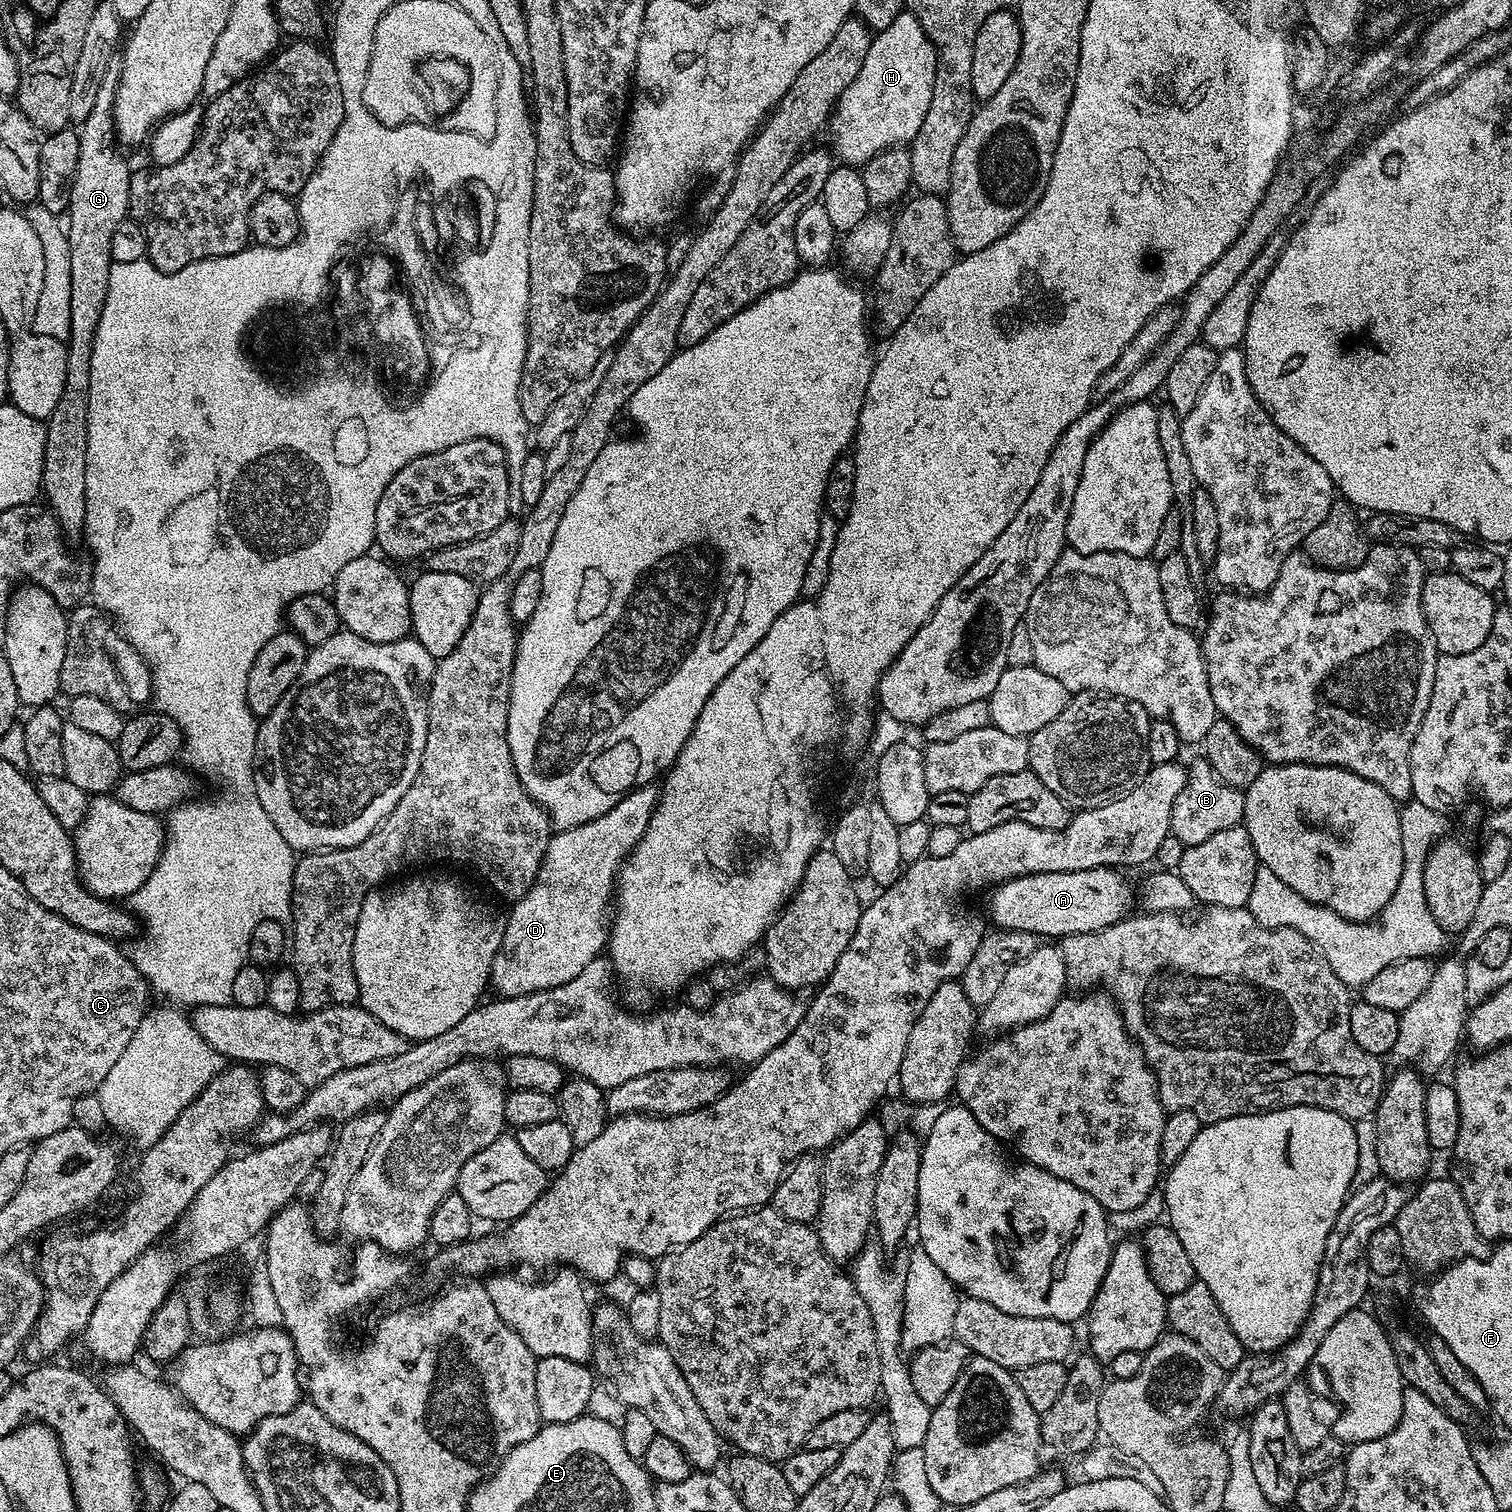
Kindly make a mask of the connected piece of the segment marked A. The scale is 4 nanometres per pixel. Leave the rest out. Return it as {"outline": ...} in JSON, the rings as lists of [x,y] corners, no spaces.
{"outline":[[[1105,866],[1077,872],[1039,872],[1008,880],[991,893],[992,920],[996,923],[993,925],[997,929],[1035,932],[1040,938],[1063,938],[1076,932],[1097,932],[1109,928],[1129,915],[1128,907],[1132,904],[1132,892],[1120,872],[1123,871]]]}

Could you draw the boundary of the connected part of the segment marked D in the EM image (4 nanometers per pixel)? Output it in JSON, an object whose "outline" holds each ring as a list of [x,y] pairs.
{"outline":[[[655,787],[637,788],[635,792],[623,796],[597,820],[557,831],[549,840],[536,881],[528,893],[511,905],[512,913],[506,916],[504,940],[500,943],[500,951],[494,958],[490,973],[491,987],[496,987],[501,997],[528,996],[531,992],[562,986],[578,978],[585,966],[605,951],[610,931],[610,909],[614,904],[614,889],[620,865],[640,841],[646,826],[652,823],[657,799]]]}

